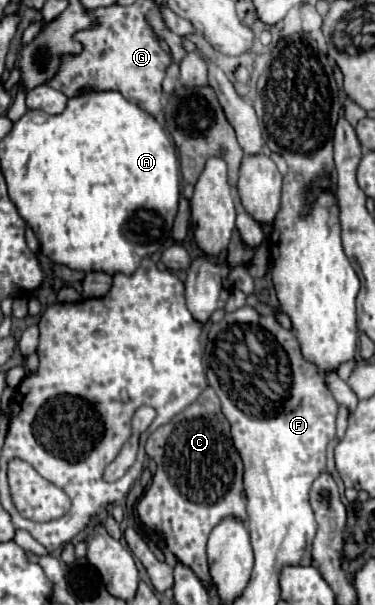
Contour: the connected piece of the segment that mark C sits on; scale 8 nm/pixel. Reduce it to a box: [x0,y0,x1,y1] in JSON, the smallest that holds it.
[138,388,248,586]

